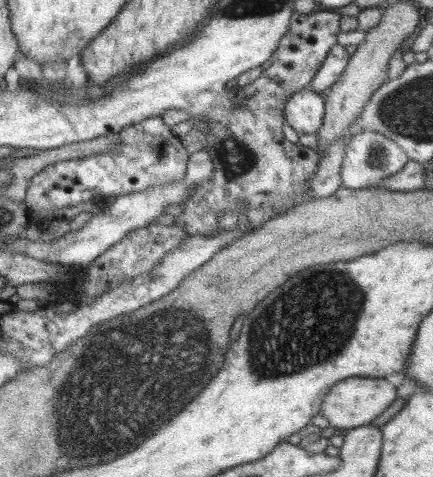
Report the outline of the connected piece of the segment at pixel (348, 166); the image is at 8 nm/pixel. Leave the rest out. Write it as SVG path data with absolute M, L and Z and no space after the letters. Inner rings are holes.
M361 131L344 148L343 160L340 166L340 179L343 187L348 189L366 189L378 187L379 181L399 172L409 160L408 156L387 136L375 131Z

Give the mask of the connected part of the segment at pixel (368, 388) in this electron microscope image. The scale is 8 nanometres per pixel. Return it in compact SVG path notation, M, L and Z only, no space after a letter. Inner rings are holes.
M351 377L338 381L323 397L319 414L327 418L329 426L335 428L350 429L369 425L371 420L379 417L397 399L395 388L391 382L377 378Z

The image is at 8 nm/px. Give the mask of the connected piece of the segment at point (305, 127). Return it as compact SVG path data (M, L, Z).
M310 88L294 92L285 103L284 121L297 135L311 134L322 123L324 97Z

